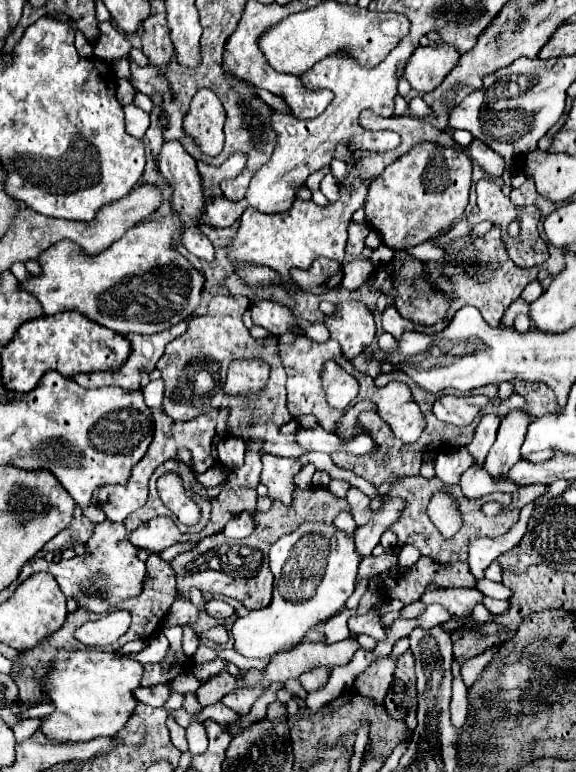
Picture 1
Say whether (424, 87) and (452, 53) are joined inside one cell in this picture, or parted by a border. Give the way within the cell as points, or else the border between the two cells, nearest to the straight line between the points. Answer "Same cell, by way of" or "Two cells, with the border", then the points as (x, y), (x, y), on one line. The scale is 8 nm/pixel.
Same cell, by way of (426, 77)

